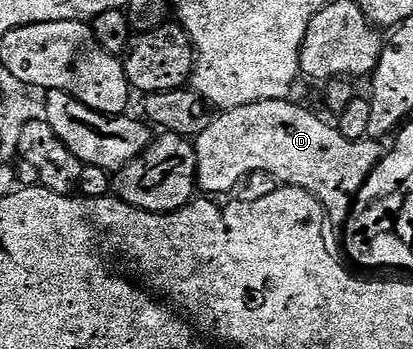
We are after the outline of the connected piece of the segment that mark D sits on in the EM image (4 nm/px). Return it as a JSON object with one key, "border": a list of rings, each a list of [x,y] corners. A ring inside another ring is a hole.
{"border":[[[293,99],[284,101],[260,101],[259,103],[251,103],[243,107],[235,107],[227,109],[216,114],[217,118],[210,120],[205,126],[205,130],[201,132],[195,139],[197,147],[197,187],[202,194],[217,195],[213,193],[229,193],[233,188],[240,186],[255,171],[267,171],[271,175],[275,175],[278,182],[282,186],[292,187],[294,189],[306,189],[311,195],[315,195],[315,199],[325,208],[326,218],[330,222],[333,221],[338,227],[344,226],[349,219],[350,210],[354,206],[354,200],[360,190],[367,183],[369,176],[375,171],[378,164],[383,158],[383,150],[381,151],[382,142],[377,139],[366,139],[364,141],[348,141],[341,132],[338,131],[336,124],[324,121],[321,117],[316,117],[309,109],[304,109],[301,105],[296,105]]]}

